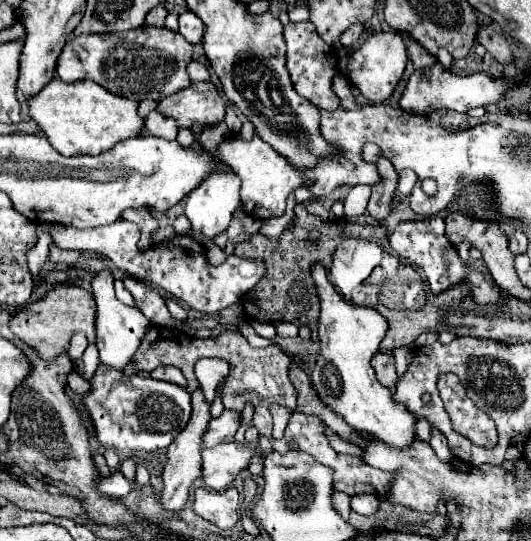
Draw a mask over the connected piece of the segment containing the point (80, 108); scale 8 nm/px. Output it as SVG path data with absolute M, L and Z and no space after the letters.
M52 78L36 98L26 100L30 118L46 132L50 144L64 156L80 156L80 154L100 154L112 148L116 142L126 138L134 138L142 132L144 120L138 116L138 102L114 96L92 80L84 82L60 82L60 78Z

